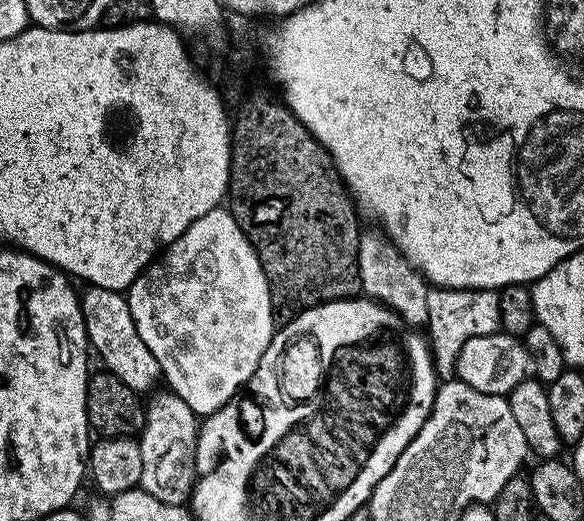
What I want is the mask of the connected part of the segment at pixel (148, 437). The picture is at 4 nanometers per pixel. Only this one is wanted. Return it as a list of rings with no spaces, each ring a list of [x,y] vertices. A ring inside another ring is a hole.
[[[157,391],[151,397],[153,400],[147,401],[144,409],[144,426],[138,433],[142,450],[142,478],[139,487],[144,488],[151,496],[163,500],[165,504],[175,504],[183,501],[183,496],[184,499],[186,496],[185,489],[183,492],[176,487],[183,482],[184,475],[190,472],[196,458],[198,417],[175,392],[163,391]]]

